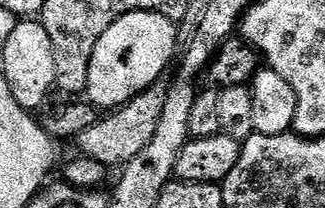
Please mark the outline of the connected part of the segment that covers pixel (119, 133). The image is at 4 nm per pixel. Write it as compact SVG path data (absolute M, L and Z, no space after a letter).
M159 81L142 94L131 99L130 102L121 107L103 114L84 133L80 133L76 140L77 149L81 154L95 157L107 157L110 155L111 164L125 165L141 153L152 141L156 134L156 127L160 125L160 117L164 114L164 103L166 101L167 84Z

